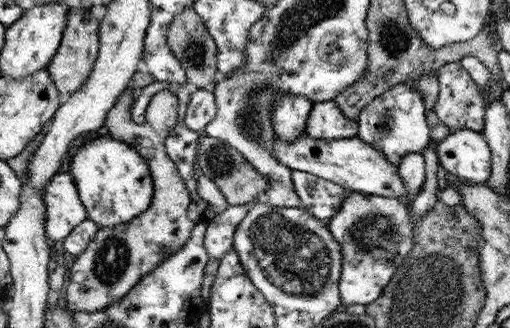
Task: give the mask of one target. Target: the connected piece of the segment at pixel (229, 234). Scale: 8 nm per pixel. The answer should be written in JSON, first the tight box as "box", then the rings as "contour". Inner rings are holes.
{"box":[206,203,250,260],"contour":[[[250,203],[229,207],[206,224],[206,248],[212,260],[220,260],[234,248],[233,237],[236,227],[245,219],[249,206]]]}

